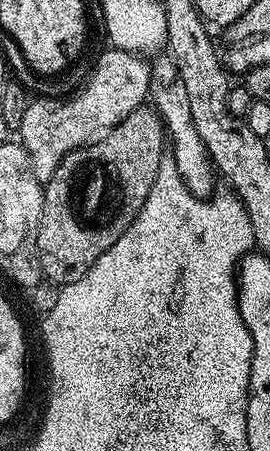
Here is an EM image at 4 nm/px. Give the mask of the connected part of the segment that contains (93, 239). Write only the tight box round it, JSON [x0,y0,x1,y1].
[37,107,165,287]

